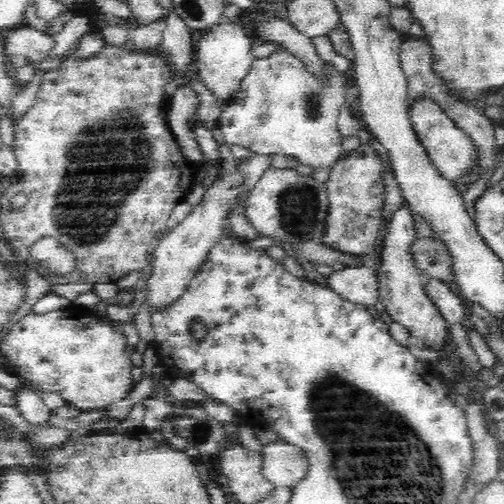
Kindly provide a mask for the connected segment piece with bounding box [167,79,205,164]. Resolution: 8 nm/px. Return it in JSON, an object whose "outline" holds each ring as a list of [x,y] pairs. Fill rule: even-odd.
{"outline":[[[177,79],[173,82],[176,82],[176,90],[174,90],[173,107],[169,112],[167,124],[178,141],[182,154],[186,156],[186,160],[190,160],[190,164],[203,164],[205,158],[199,142],[195,140],[192,120],[196,114],[196,108],[199,108],[199,97],[186,82],[178,82]]]}

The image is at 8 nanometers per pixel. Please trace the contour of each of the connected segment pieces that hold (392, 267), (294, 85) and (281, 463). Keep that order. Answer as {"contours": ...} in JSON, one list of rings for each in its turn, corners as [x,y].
{"contours":[[[[404,202],[397,210],[385,212],[386,224],[380,237],[379,259],[382,266],[378,270],[379,300],[383,302],[392,320],[405,326],[412,336],[426,342],[430,348],[440,350],[446,344],[449,334],[449,324],[436,303],[427,295],[425,284],[430,280],[420,269],[413,257],[411,246],[418,238],[413,211]]],[[[286,49],[274,52],[268,58],[254,61],[250,74],[241,82],[239,92],[230,100],[219,120],[219,129],[224,133],[224,142],[239,144],[260,154],[287,154],[300,164],[320,168],[332,168],[342,158],[342,139],[338,132],[338,110],[347,102],[351,94],[346,81],[349,74],[329,73],[329,84],[322,84],[317,76],[307,70],[306,65]]],[[[276,441],[264,447],[262,473],[276,487],[294,488],[306,478],[310,463],[300,447]]]]}

